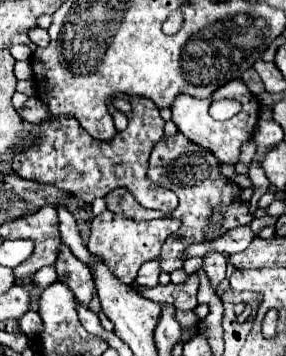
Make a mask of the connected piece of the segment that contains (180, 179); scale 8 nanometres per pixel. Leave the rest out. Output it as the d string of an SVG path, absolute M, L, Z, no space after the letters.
M179 132L173 138L159 140L157 146L151 150L147 178L157 182L159 186L165 186L165 188L173 190L179 196L179 206L173 212L173 218L179 220L181 226L179 226L177 234L167 238L167 242L163 246L163 252L161 252L161 268L163 268L163 272L173 272L173 270L181 268L185 248L189 244L203 242L207 220L213 214L215 206L219 206L219 204L227 206L225 208L225 230L251 222L249 206L239 202L241 188L237 184L231 184L231 182L225 180L225 176L219 170L219 162L215 160L215 156L211 152L207 152L205 148L193 144L191 140L187 140Z

